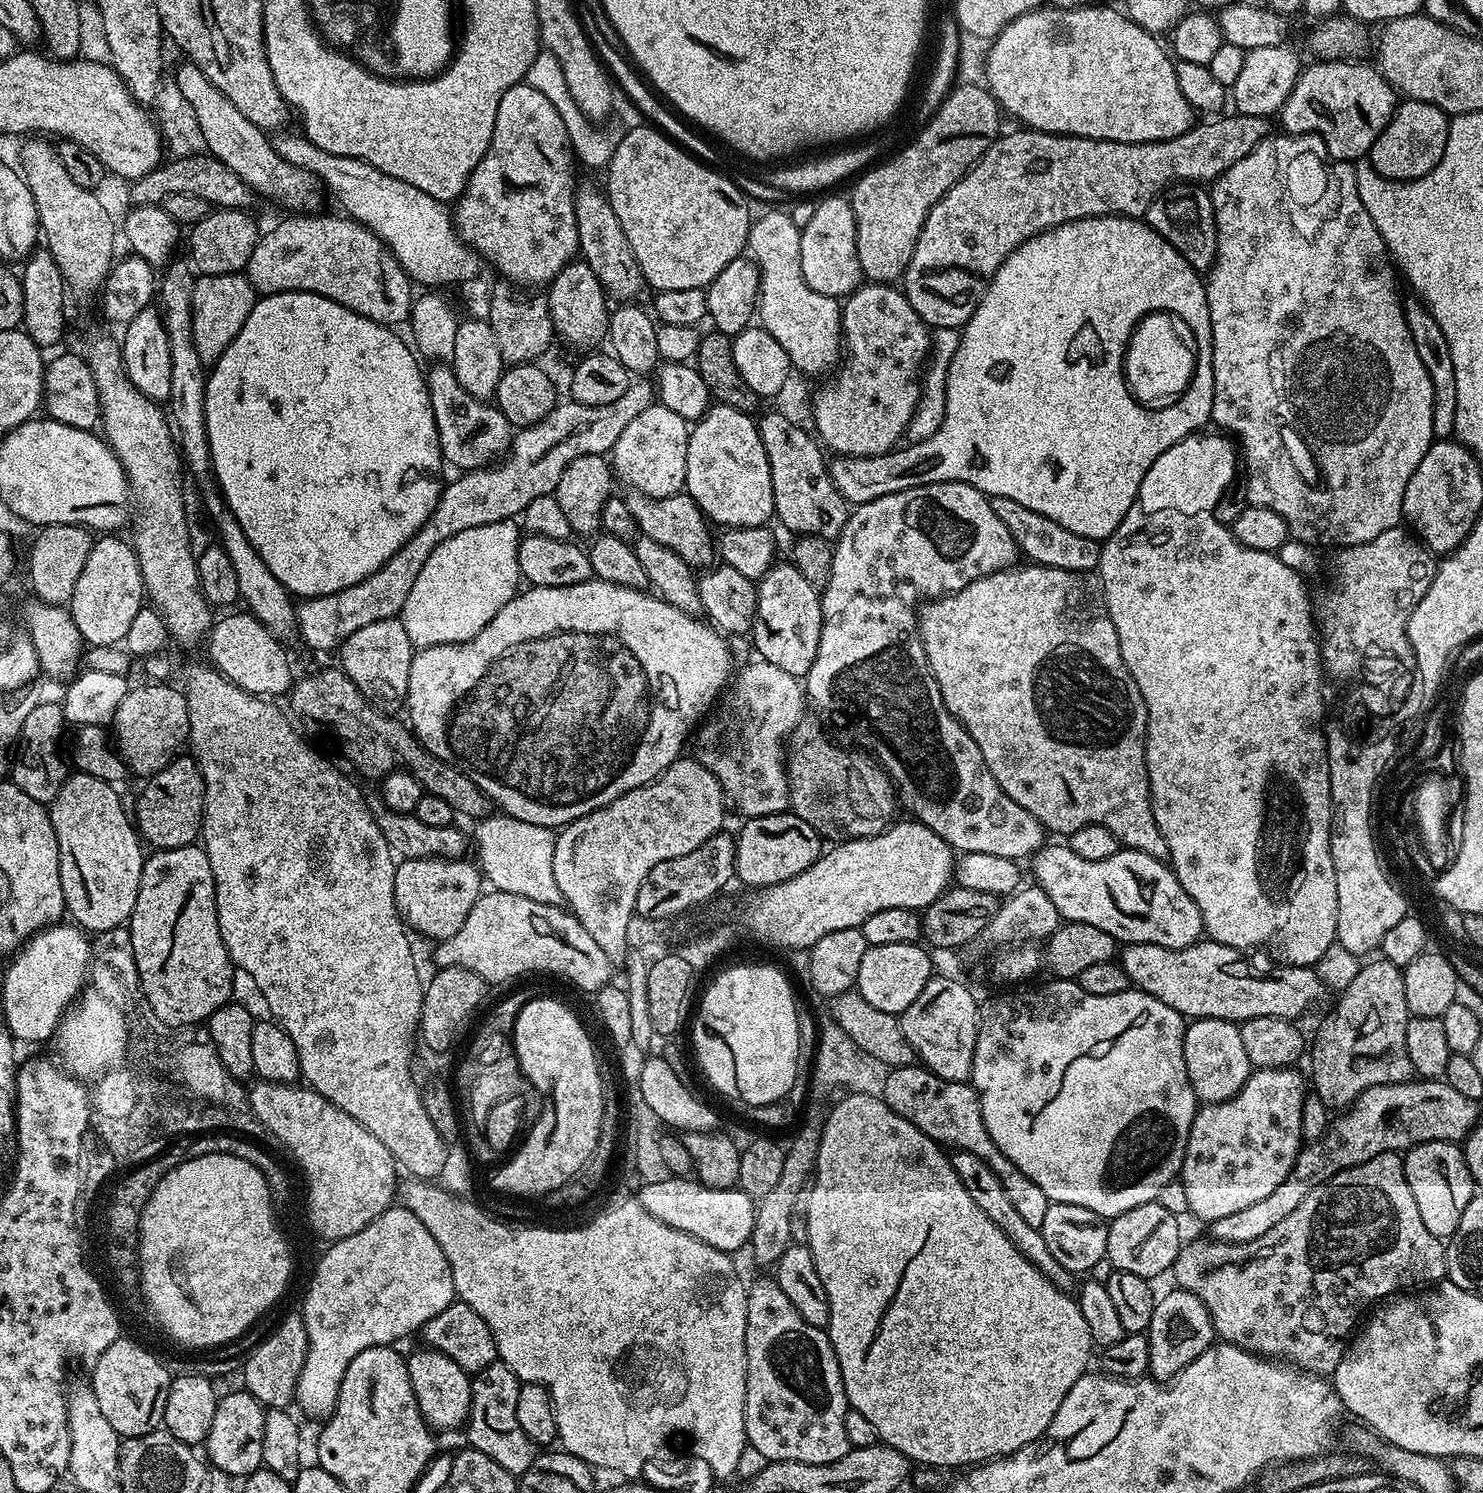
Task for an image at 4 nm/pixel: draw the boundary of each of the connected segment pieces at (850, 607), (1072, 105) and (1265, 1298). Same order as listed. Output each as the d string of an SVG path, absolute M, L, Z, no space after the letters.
M938 482L926 486L914 486L910 490L886 494L874 502L855 505L849 511L846 526L842 526L839 536L833 543L830 578L820 592L822 634L818 638L818 654L814 658L814 666L810 666L806 677L806 696L811 707L813 704L820 711L821 718L829 720L849 740L849 742L847 741L849 745L863 750L883 768L885 774L892 779L899 803L902 805L903 811L904 808L908 811L905 813L909 817L919 820L927 828L934 830L934 834L938 834L938 838L942 838L957 853L998 854L998 858L1010 858L1017 862L1024 862L1035 856L1044 847L1046 830L1038 822L1038 818L1034 818L1034 814L1030 814L1030 810L1022 810L1022 806L1018 806L1018 802L1014 802L1014 798L1010 798L1010 794L1006 794L1002 790L1002 786L998 786L994 774L990 774L990 770L982 758L982 750L978 750L978 742L974 742L974 738L970 738L970 734L954 719L950 710L946 710L946 706L942 702L942 694L938 690L938 682L928 665L923 644L919 642L900 644L900 632L908 632L911 628L913 631L918 624L911 606L903 604L900 600L916 600L919 596L924 596L923 598L948 596L952 592L970 586L970 582L974 582L978 578L1001 572L1004 568L1013 567L1017 563L1016 556L1018 557L1018 549L1014 538L1010 534L1010 530L1006 530L1006 526L1002 526L998 514L994 514L991 499L969 484Z
M1088 2L1080 8L1056 8L1041 6L1032 12L1022 14L1022 18L1014 18L996 39L991 41L988 48L988 57L985 59L986 87L992 93L996 103L1005 113L1008 112L1016 120L1021 120L1025 129L1034 132L1051 132L1062 136L1085 136L1091 140L1109 140L1110 142L1130 142L1131 144L1145 144L1146 142L1158 142L1178 138L1186 134L1194 126L1194 113L1190 102L1186 102L1182 90L1178 90L1178 78L1176 77L1176 65L1173 57L1169 55L1159 44L1157 37L1148 32L1142 26L1138 26L1119 7L1107 8L1104 4Z
M1387 1152L1370 1158L1370 1162L1362 1162L1353 1168L1344 1168L1338 1174L1334 1174L1334 1178L1318 1186L1318 1190L1310 1190L1310 1194L1306 1194L1302 1206L1298 1206L1294 1214L1289 1214L1284 1221L1278 1222L1278 1226L1274 1226L1270 1234L1262 1234L1262 1238L1254 1238L1254 1242L1221 1244L1205 1238L1205 1240L1196 1240L1193 1244L1185 1243L1180 1249L1178 1258L1173 1262L1170 1272L1171 1275L1176 1275L1177 1289L1194 1294L1202 1302L1202 1306L1206 1306L1216 1335L1223 1343L1244 1348L1247 1352L1255 1352L1257 1356L1287 1362L1309 1374L1327 1377L1335 1372L1338 1362L1344 1357L1344 1349L1354 1329L1361 1323L1360 1311L1363 1308L1371 1309L1377 1302L1401 1290L1411 1289L1408 1288L1411 1284L1435 1285L1445 1279L1447 1270L1448 1254L1445 1241L1441 1237L1430 1234L1430 1230L1426 1230L1426 1226L1422 1223L1418 1206L1414 1203L1414 1193L1410 1191L1410 1186L1406 1182L1401 1153Z

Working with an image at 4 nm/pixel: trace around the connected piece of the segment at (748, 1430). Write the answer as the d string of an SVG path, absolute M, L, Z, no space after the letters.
M768 1278L768 1280L758 1281L754 1286L751 1285L748 1288L748 1313L746 1314L746 1402L744 1403L744 1435L750 1447L760 1451L769 1461L785 1460L786 1462L810 1462L811 1464L838 1462L838 1458L847 1454L850 1447L846 1438L846 1414L849 1410L848 1399L842 1386L838 1358L834 1354L832 1343L828 1340L827 1331L807 1324L802 1318L802 1314L798 1314L798 1310L794 1310L790 1298L786 1298L786 1294L782 1294L775 1279Z

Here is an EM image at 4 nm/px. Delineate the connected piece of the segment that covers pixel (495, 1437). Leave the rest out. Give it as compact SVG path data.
M498 1358L490 1366L471 1377L472 1405L468 1411L466 1429L468 1428L467 1443L474 1450L486 1454L486 1458L494 1458L502 1470L506 1470L514 1477L521 1477L530 1470L538 1455L537 1445L532 1443L526 1434L522 1434L522 1426L518 1426L518 1390L519 1380Z

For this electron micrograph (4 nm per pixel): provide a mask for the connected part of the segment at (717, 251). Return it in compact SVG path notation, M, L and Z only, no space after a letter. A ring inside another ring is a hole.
M652 126L632 128L617 139L612 161L608 163L608 188L606 195L618 222L622 222L622 234L638 258L638 266L649 289L694 290L707 289L708 285L730 266L730 262L741 259L748 246L748 228L754 219L744 205L744 196L732 180L727 180L712 166L701 162L691 152L685 151L675 140Z

